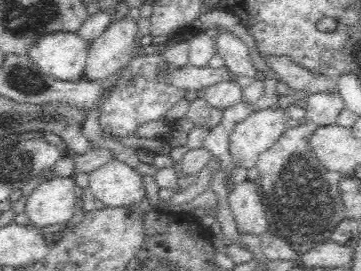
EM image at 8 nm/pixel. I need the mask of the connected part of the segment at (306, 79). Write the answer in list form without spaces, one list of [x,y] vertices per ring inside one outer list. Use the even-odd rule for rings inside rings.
[[[267,55],[261,58],[267,66],[279,75],[279,77],[287,83],[291,89],[312,93],[323,91],[337,92],[337,80],[328,78],[327,76],[319,76],[318,74],[293,63],[287,55]]]

